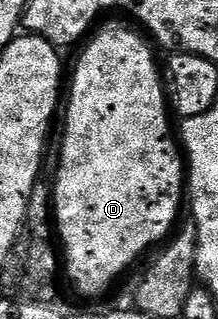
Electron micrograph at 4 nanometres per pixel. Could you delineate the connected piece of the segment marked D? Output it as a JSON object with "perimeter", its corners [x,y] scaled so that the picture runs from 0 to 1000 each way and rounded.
{"perimeter":[[[482,97],[463,113],[450,116],[450,122],[422,122],[427,119],[413,119],[404,125],[404,135],[413,132],[408,150],[399,150],[394,160],[376,166],[372,188],[358,191],[353,213],[344,213],[335,223],[335,276],[326,276],[321,285],[312,276],[307,285],[307,310],[317,298],[317,339],[307,339],[298,348],[298,426],[289,426],[280,436],[280,514],[271,514],[261,524],[261,564],[252,564],[243,574],[243,661],[252,671],[261,671],[261,687],[252,683],[252,724],[271,740],[275,784],[289,790],[289,862],[307,878],[307,887],[317,875],[321,893],[335,897],[362,922],[394,925],[394,931],[408,937],[436,934],[440,925],[472,922],[477,912],[491,909],[495,900],[509,897],[514,887],[528,884],[532,875],[546,871],[550,862],[564,859],[569,850],[583,846],[587,837],[601,834],[606,824],[619,821],[624,812],[661,793],[665,784],[679,781],[679,774],[711,771],[716,762],[734,755],[734,749],[757,755],[780,746],[784,727],[798,721],[803,702],[817,696],[812,658],[821,658],[830,649],[830,611],[839,624],[839,486],[821,470],[817,439],[798,433],[798,426],[798,439],[784,426],[775,426],[780,351],[766,345],[766,288],[748,270],[748,235],[729,219],[729,197],[720,210],[716,191],[702,188],[697,154],[683,150],[679,141],[665,138],[661,129],[647,125],[642,116],[628,113],[610,97]]]}

